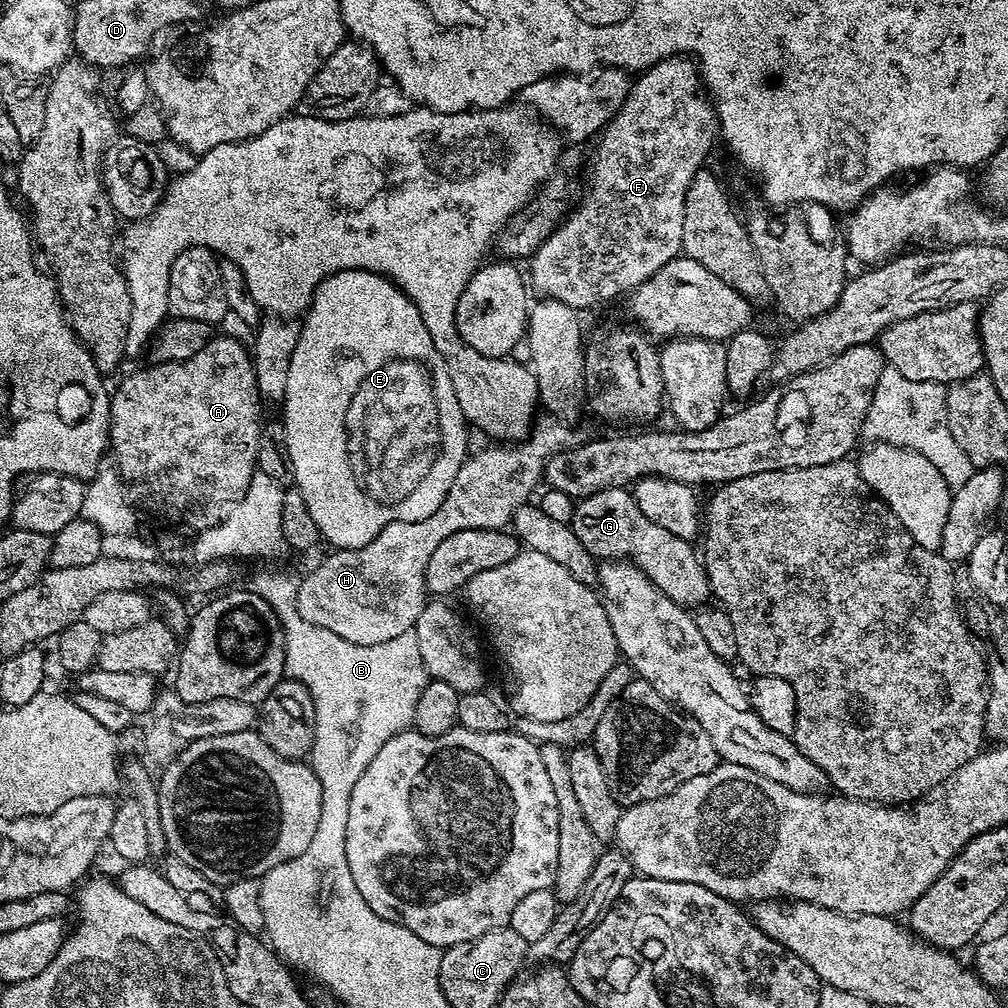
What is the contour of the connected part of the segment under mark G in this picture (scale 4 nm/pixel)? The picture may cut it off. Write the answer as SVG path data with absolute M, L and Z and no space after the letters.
M627 487L598 490L598 494L577 499L575 506L570 527L590 555L606 562L626 560L636 564L642 574L646 574L646 578L650 578L650 582L654 582L654 586L678 606L696 610L709 603L712 587L697 549L695 552L689 541L650 522L650 518L638 510L638 502Z

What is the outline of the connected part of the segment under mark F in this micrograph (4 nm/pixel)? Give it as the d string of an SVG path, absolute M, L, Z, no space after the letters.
M671 56L666 60L660 60L652 68L646 68L639 73L638 79L633 83L624 105L614 114L614 118L604 127L598 139L595 141L596 149L590 152L590 166L592 162L592 189L584 196L584 201L580 205L573 207L550 234L548 238L530 257L530 265L526 268L526 276L530 281L530 288L533 293L537 292L537 297L545 300L557 300L566 306L577 310L592 308L595 304L604 304L607 300L612 300L615 296L623 297L625 294L638 287L642 282L646 282L666 262L675 260L682 252L682 214L686 214L686 190L690 190L690 182L694 174L705 167L704 159L708 156L708 151L712 148L712 143L718 140L718 121L716 110L712 106L711 99L706 95L700 79L699 67L691 59L682 56Z

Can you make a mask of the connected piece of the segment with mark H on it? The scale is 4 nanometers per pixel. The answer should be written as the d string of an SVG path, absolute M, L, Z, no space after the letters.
M556 418L545 419L537 419L531 432L520 443L500 442L492 446L496 448L485 446L471 453L454 477L454 486L446 490L442 506L438 506L430 518L422 518L418 522L390 522L378 534L378 538L366 542L366 546L329 551L329 556L308 577L299 581L298 614L306 622L314 622L314 626L322 626L322 630L330 630L330 634L338 634L338 638L346 638L347 642L354 642L358 646L378 646L378 642L388 642L403 632L412 632L418 622L418 614L422 614L426 603L424 575L430 554L434 554L434 550L438 550L439 544L445 538L450 538L450 534L458 534L458 530L503 529L511 525L514 510L529 503L541 487L539 484L542 484L548 459L571 441L568 439L572 432L567 423Z

